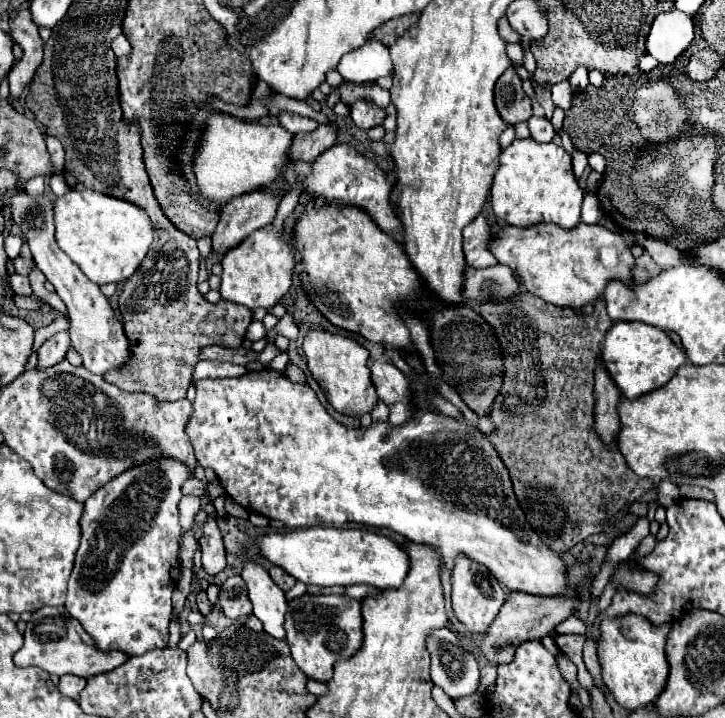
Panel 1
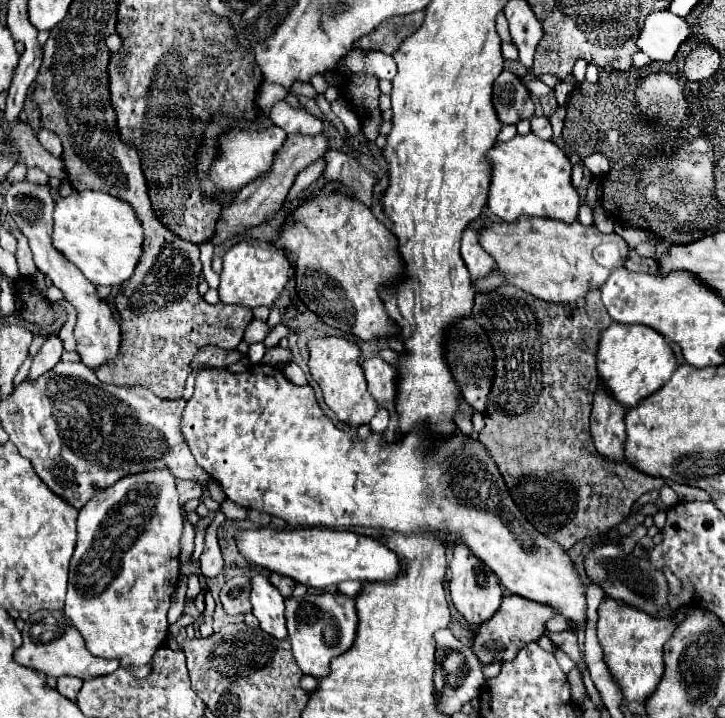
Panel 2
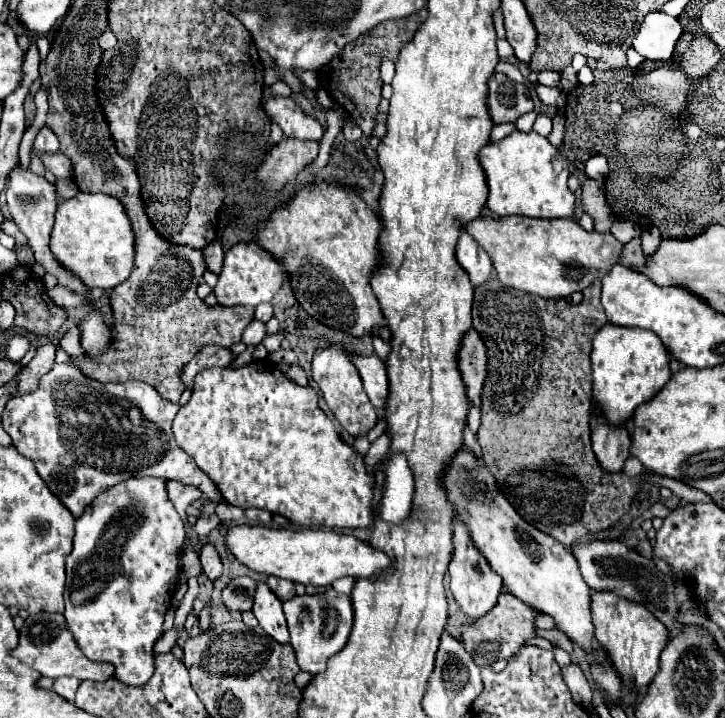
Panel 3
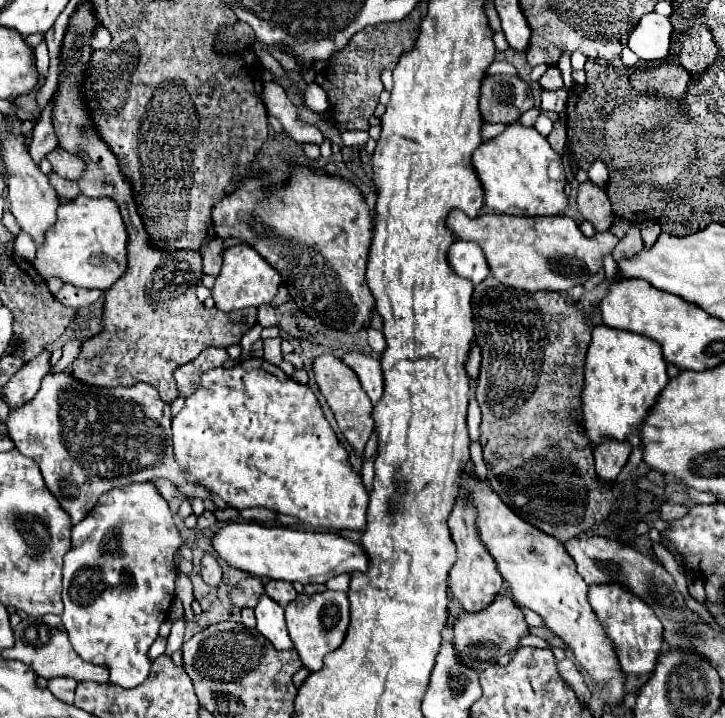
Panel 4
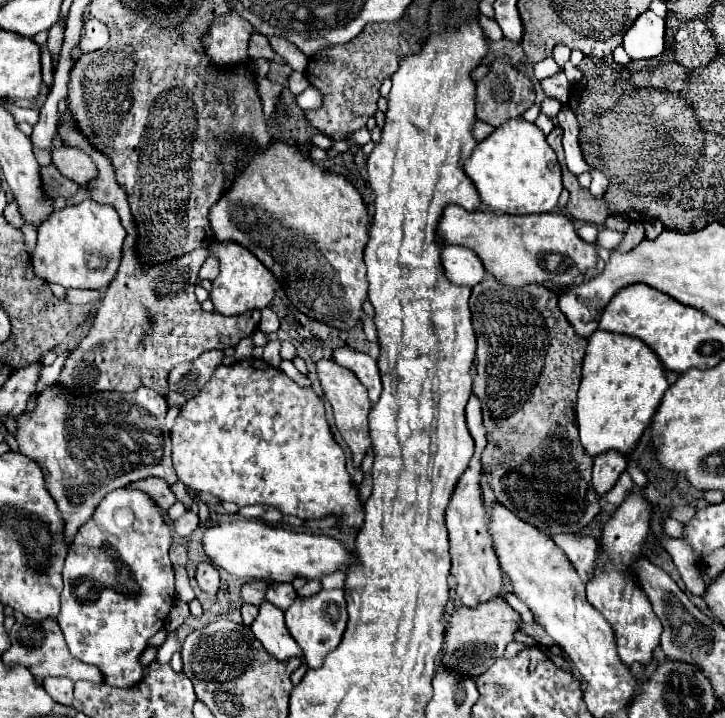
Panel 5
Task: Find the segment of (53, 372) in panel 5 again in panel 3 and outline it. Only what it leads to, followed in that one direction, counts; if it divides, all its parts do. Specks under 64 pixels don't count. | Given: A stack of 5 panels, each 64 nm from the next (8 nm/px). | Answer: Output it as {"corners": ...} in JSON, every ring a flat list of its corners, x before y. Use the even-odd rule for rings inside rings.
{"corners":[[73,326,60,340,60,348,65,352,68,352,72,358,78,358,82,356,84,351,80,344,80,331,77,326]]}

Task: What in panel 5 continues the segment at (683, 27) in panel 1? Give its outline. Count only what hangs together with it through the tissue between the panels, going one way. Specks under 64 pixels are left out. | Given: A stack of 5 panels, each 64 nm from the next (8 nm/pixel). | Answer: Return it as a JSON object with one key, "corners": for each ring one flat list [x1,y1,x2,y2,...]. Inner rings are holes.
{"corners":[[644,12,624,34,624,50,632,60,650,60,666,50,666,20,654,12]]}

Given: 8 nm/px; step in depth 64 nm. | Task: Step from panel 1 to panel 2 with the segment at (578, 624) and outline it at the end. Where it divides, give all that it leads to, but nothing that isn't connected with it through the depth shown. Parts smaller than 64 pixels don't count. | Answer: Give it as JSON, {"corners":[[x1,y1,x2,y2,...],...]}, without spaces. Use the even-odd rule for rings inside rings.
{"corners":[[556,616,548,622,548,632,564,632,564,630,574,630,572,620,564,620,564,616]]}

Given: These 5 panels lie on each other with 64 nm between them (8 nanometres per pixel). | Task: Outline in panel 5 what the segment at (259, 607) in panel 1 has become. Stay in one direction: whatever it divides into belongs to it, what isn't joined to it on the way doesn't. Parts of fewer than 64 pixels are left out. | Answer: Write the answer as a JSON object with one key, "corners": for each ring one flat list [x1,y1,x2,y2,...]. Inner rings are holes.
{"corners":[[268,600,260,604,260,612,256,620,252,622,252,632,276,660,286,660,290,656,302,656,300,646,290,636,284,624,284,612,276,608,274,604,268,604]]}

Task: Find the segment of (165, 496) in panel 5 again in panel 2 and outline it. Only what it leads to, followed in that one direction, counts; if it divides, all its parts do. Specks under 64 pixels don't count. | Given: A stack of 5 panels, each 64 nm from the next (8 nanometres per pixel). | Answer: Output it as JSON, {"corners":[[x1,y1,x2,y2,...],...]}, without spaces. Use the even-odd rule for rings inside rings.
{"corners":[[178,480,176,488,180,494,180,504,184,504,190,498,198,498,198,500,202,498,202,486,196,484,194,480]]}

